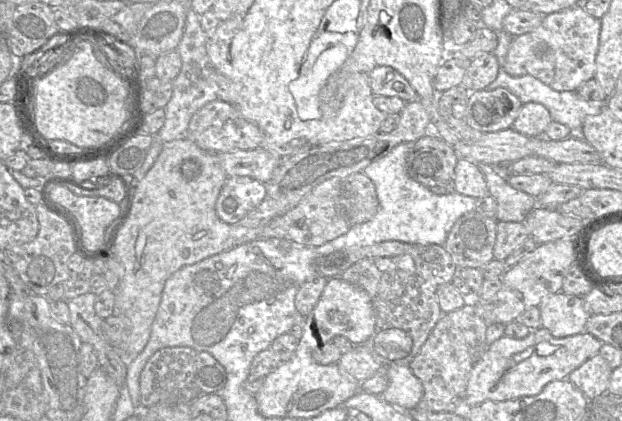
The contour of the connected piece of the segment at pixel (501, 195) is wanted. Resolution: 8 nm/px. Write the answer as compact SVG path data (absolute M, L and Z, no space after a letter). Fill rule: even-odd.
M476 164L484 175L489 195L497 202L495 219L504 222L523 222L536 206L537 198L512 187L507 181L508 172L502 166Z

